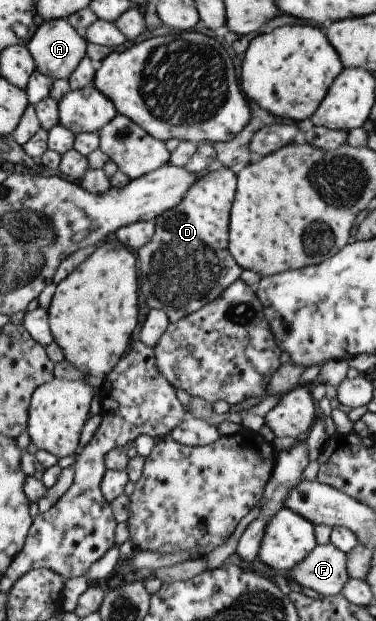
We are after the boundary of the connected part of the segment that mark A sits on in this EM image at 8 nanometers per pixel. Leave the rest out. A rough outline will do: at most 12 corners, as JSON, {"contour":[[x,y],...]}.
{"contour":[[66,19],[26,44],[35,69],[65,79],[87,45]]}

